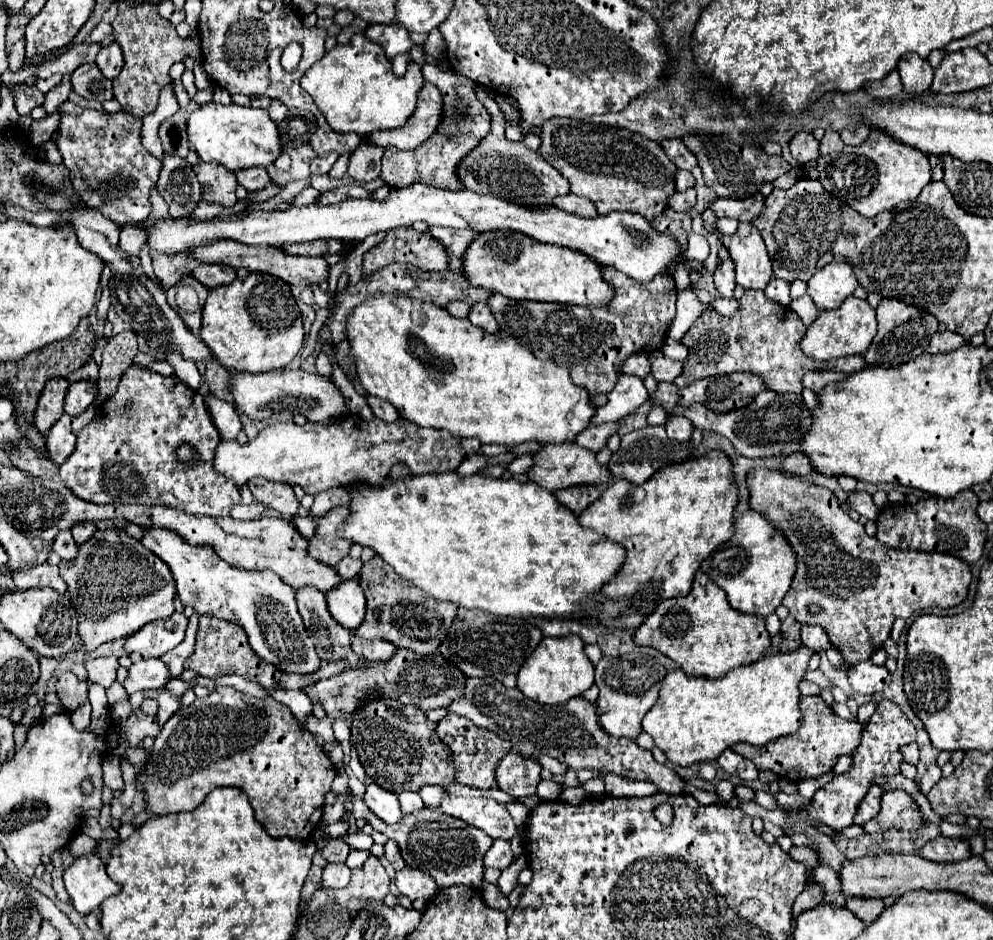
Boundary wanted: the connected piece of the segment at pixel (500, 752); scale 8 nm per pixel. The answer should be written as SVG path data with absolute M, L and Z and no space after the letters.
M447 713L435 727L435 735L449 747L453 763L455 763L455 781L465 785L465 787L475 787L475 789L491 789L495 787L493 781L493 771L497 763L511 751L511 743L495 735L493 731L479 729L475 723L471 723L465 717L459 717L455 713Z

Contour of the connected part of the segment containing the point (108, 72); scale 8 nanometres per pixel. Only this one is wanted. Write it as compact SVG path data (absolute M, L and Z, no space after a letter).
M111 43L107 47L101 47L101 51L97 53L95 59L97 67L101 69L101 73L107 79L115 79L123 67L123 59L121 59L121 49L117 47L117 43Z

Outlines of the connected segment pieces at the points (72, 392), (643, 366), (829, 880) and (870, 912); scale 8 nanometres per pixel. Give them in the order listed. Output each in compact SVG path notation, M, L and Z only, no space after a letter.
M91 381L71 383L65 397L65 413L81 415L95 401L95 393L97 393L97 387Z
M631 355L623 361L623 365L619 367L619 373L633 373L637 377L647 377L649 375L649 357L647 355Z
M819 863L819 865L811 871L811 877L815 879L815 883L819 883L819 885L823 887L825 893L835 891L835 887L837 887L837 873L835 873L829 865L825 865L825 863Z
M849 899L845 905L853 915L857 915L857 919L861 919L863 923L873 923L881 911L885 909L881 899Z

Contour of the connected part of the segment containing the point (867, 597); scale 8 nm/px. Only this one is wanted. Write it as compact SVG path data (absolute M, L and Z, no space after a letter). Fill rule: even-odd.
M755 467L747 471L749 487L749 507L761 513L777 531L783 531L789 547L797 555L797 571L793 577L791 591L785 595L783 605L789 609L801 625L817 623L823 627L831 643L843 653L847 665L867 661L875 649L883 645L891 635L891 625L897 617L909 619L913 611L925 607L955 607L967 597L971 583L971 569L965 561L945 555L945 553L923 553L923 551L901 551L883 545L879 539L873 539L865 533L865 527L849 517L837 501L837 497L815 483L787 475L781 471L771 471L767 467ZM809 603L823 607L823 613L811 615L807 611Z

